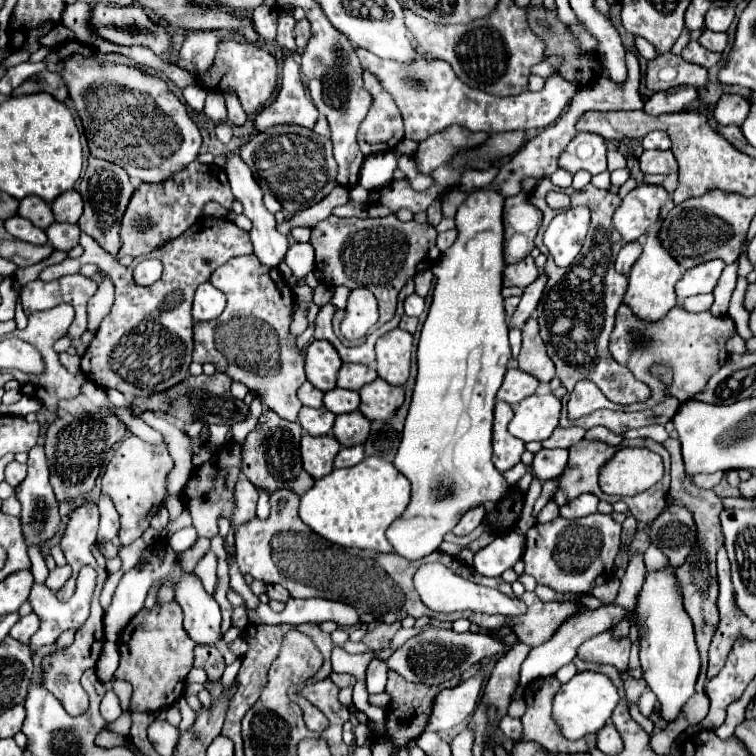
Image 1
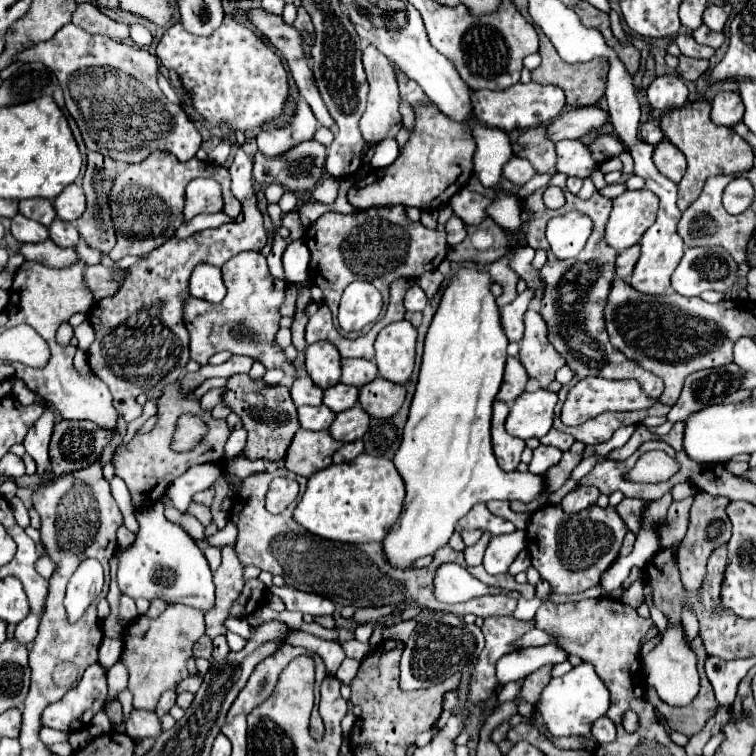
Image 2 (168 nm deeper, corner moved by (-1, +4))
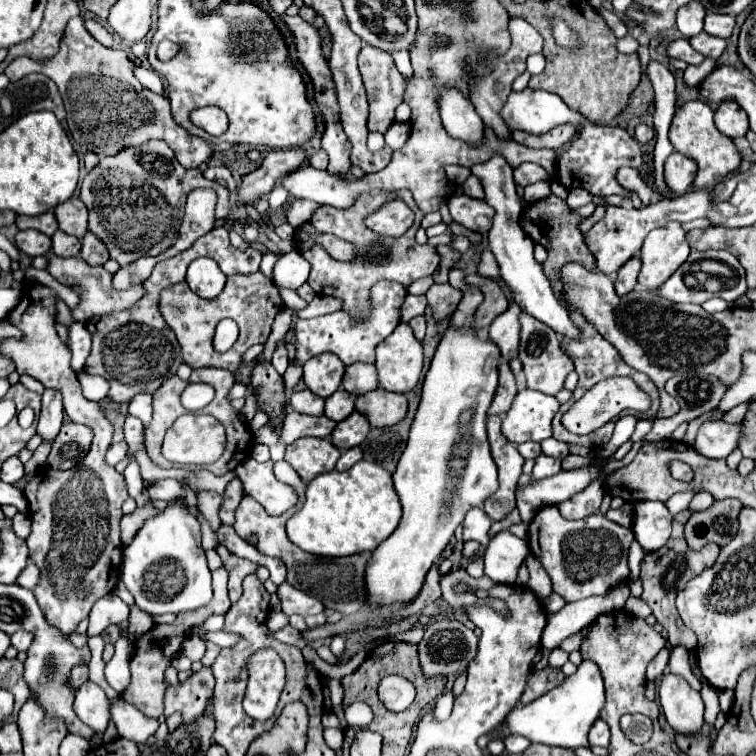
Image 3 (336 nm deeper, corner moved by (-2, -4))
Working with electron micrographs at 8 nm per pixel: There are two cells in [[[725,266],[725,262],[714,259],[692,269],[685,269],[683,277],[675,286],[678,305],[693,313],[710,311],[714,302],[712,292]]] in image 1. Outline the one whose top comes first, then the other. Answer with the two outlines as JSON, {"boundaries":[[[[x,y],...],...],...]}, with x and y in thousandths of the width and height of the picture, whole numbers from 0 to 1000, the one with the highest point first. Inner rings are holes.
{"boundaries":[[[[944,343],[930,347],[915,356],[906,356],[903,366],[893,378],[897,403],[902,403],[903,397],[911,393],[942,388],[948,380],[959,352],[959,347]]],[[[942,388],[919,390],[903,397],[902,407],[910,413],[927,414],[930,411],[939,411],[943,403],[944,393]]]]}

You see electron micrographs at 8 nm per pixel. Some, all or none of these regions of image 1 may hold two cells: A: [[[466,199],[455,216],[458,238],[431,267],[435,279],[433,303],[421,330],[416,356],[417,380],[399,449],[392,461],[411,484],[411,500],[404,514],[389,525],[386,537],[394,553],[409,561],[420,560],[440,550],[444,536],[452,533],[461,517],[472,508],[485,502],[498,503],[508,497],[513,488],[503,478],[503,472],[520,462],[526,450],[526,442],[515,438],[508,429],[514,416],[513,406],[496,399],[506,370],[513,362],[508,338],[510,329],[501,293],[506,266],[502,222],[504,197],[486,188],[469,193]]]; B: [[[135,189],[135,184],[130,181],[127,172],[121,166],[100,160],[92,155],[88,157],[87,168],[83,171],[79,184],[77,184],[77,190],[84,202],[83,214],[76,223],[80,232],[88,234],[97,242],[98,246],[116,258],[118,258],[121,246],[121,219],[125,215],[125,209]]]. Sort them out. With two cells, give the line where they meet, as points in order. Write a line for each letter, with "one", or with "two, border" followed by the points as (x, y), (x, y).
A: two, border (497, 400), (494, 404), (491, 428), (491, 460), (502, 473)
B: one

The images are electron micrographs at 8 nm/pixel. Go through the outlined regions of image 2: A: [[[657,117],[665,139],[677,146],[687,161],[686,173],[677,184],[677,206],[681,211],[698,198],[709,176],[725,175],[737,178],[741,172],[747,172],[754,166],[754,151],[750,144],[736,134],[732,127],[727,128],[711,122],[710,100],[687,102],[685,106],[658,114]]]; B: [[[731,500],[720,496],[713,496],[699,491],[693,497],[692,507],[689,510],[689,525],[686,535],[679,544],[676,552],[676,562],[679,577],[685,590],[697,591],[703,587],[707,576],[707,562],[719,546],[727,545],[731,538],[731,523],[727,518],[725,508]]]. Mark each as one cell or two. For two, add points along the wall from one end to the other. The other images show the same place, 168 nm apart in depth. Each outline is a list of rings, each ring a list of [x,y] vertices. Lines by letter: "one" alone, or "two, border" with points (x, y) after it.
A: one
B: one

